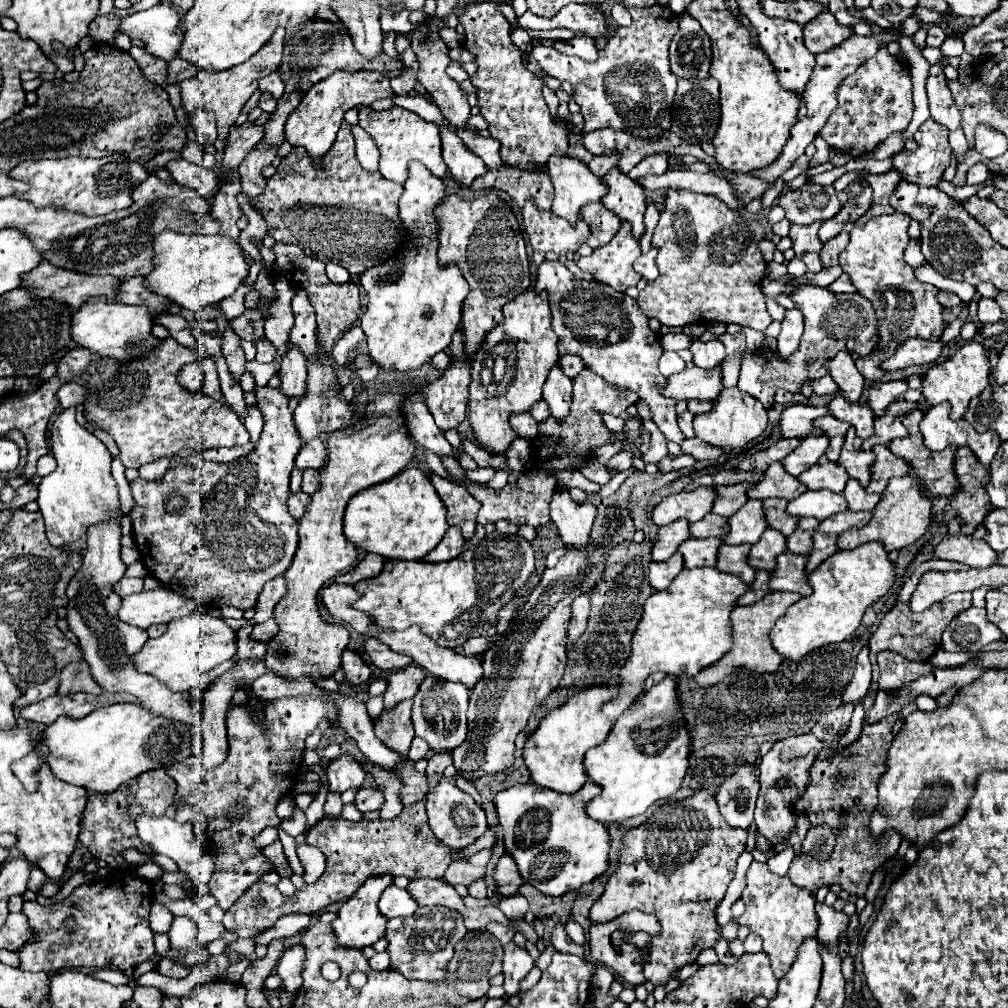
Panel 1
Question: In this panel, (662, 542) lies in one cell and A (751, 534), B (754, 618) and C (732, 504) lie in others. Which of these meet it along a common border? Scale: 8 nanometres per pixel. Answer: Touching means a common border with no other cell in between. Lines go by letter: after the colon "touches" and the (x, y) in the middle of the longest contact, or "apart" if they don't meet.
A: apart
B: apart
C: apart

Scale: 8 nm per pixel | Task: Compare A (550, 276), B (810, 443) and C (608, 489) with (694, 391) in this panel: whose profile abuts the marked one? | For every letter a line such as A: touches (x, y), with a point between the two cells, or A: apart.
A: touches (665, 395)
B: apart
C: apart

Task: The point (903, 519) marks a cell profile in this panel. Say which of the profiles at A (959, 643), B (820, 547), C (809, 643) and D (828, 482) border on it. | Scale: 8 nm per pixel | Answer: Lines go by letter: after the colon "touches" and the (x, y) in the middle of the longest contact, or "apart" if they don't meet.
A: apart
B: touches (836, 543)
C: touches (865, 542)
D: apart

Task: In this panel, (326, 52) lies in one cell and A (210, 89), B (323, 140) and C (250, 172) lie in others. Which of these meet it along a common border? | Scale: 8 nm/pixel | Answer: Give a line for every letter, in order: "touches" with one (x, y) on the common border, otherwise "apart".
A: touches (282, 51)
B: touches (319, 82)
C: touches (271, 144)

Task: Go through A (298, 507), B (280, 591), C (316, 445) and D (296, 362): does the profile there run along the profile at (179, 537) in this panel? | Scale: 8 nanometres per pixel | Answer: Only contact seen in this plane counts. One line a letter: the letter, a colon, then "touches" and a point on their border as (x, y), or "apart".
A: touches (289, 510)
B: touches (263, 586)
C: touches (296, 455)
D: touches (283, 393)

